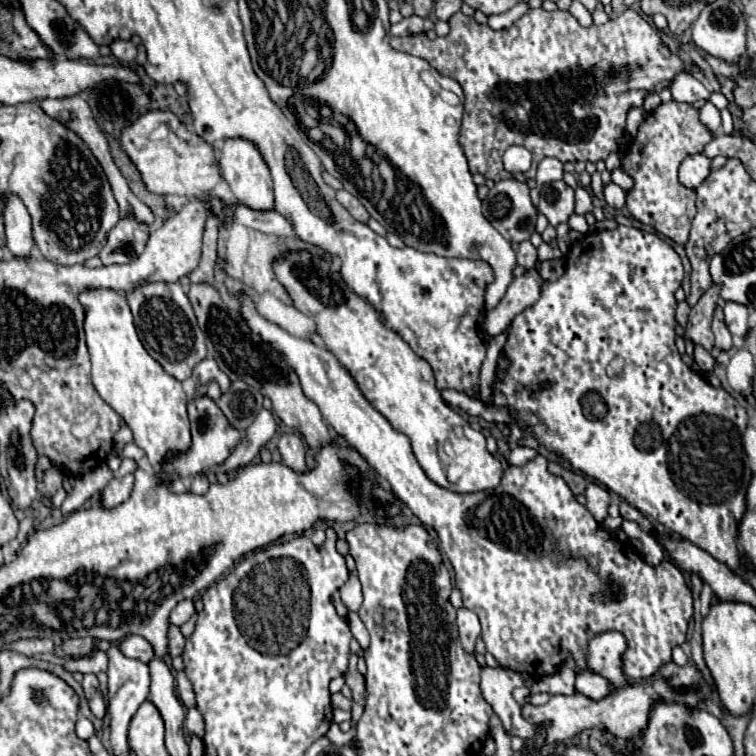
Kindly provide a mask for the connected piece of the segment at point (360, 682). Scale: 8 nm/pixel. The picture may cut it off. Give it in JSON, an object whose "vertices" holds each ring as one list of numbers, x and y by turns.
{"vertices":[[352,654,352,656,350,656,348,672,346,672,346,676,344,676,344,678,346,678,346,684,350,686,352,696,354,696,352,720,350,720,352,728,356,726,356,722,360,720,360,714,362,714,362,710,364,710,364,676,356,670,356,660,358,660,358,656,356,656,356,654]]}

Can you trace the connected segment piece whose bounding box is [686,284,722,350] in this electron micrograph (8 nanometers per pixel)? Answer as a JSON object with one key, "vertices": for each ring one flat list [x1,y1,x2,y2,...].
{"vertices":[[718,284,710,286,702,298,698,300,696,306,692,306,692,312,688,316,688,326,686,326,686,338,690,338,694,344,704,346,706,350,712,350,714,346,714,334,712,334,712,316,718,306,720,298,720,288]]}

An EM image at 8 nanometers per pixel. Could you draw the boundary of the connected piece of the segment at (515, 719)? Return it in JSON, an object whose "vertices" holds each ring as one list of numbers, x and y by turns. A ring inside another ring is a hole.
{"vertices":[[484,666,480,676,480,690,494,712,500,716,508,734,532,740,542,724,528,724,520,714,520,704,512,695,514,688,524,685,523,680,523,675,518,672]]}

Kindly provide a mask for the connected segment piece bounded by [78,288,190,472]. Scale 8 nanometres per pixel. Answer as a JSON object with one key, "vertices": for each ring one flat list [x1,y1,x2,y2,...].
{"vertices":[[88,288,80,292,78,296,80,304,84,306,84,332,86,332,86,344,92,360,92,384,100,398,110,404,130,426,134,432,134,442,146,452,150,464,156,472,160,472,160,460,168,452,182,452,188,450,190,442,190,426,188,426,188,414,186,414,186,394,182,390,182,384,164,372,164,368,144,350,142,342,138,340,132,312,128,308,126,296,112,288]]}

